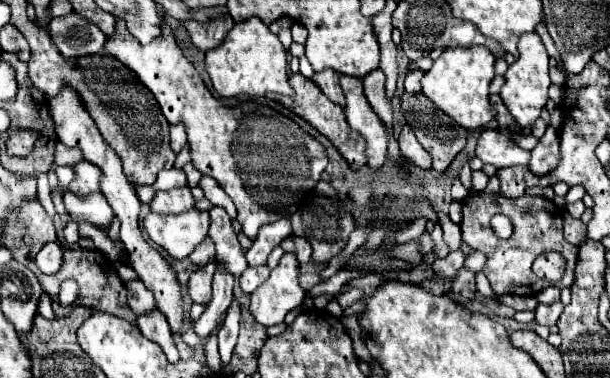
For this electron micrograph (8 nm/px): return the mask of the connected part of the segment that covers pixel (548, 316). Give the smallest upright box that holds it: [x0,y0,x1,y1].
[535,301,563,327]

